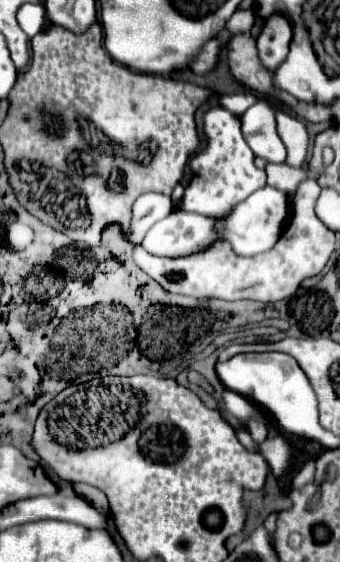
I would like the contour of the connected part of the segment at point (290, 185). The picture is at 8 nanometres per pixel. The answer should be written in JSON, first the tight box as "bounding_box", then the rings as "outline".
{"bounding_box":[265,163,313,193],"outline":[[[269,163],[265,167],[265,171],[267,171],[267,183],[275,185],[283,193],[293,193],[303,179],[313,177],[313,173],[309,173],[309,169],[305,169],[305,167],[295,169],[285,163]]]}

